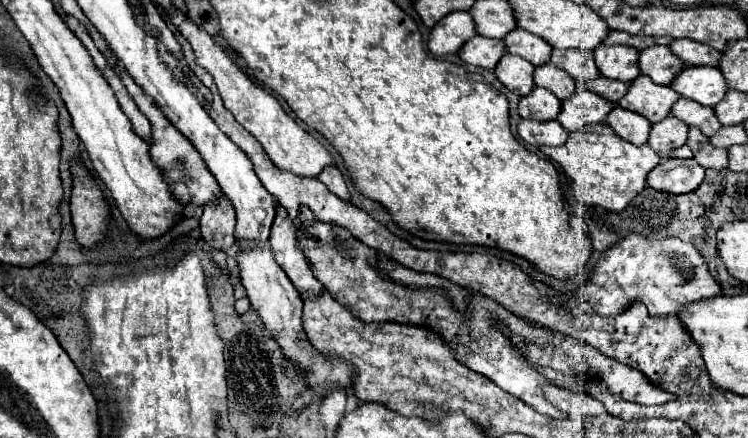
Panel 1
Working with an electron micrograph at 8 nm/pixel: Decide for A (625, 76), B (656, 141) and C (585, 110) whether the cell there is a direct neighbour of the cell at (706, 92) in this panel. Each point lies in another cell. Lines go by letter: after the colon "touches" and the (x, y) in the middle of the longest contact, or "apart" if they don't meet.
A: apart
B: apart
C: apart

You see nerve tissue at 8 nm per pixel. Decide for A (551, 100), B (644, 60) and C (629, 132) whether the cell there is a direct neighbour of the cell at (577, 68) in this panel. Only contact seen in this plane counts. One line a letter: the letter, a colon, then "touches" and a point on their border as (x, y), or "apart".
A: apart
B: apart
C: apart

